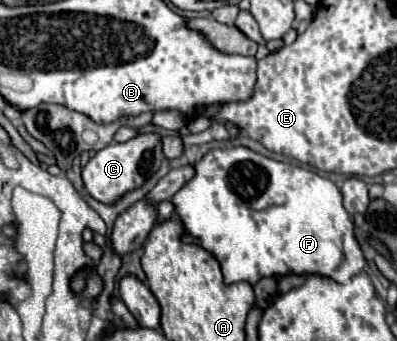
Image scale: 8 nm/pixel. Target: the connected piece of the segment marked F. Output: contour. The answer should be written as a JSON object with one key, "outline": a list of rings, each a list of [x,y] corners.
{"outline":[[[246,147],[212,149],[196,165],[196,175],[174,197],[176,217],[182,219],[186,237],[212,251],[222,265],[224,283],[232,285],[246,281],[252,287],[262,277],[286,275],[320,275],[322,269],[332,269],[330,279],[344,281],[364,271],[368,259],[354,233],[354,221],[342,205],[342,191],[326,177],[314,171],[304,171],[298,165],[280,163],[254,153]]]}

